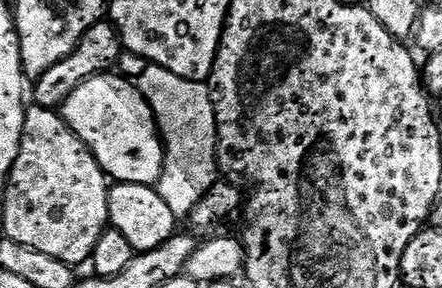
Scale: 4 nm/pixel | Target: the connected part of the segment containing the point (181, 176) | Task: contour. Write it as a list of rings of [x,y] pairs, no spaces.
[[[146,65],[144,72],[135,79],[135,85],[141,95],[149,102],[153,109],[153,116],[157,120],[157,128],[161,131],[161,143],[165,146],[165,163],[161,178],[155,187],[161,199],[167,203],[167,208],[177,219],[188,219],[190,212],[203,200],[203,196],[219,181],[219,163],[217,161],[217,121],[213,107],[212,93],[204,82],[192,82],[175,76],[162,66]]]

